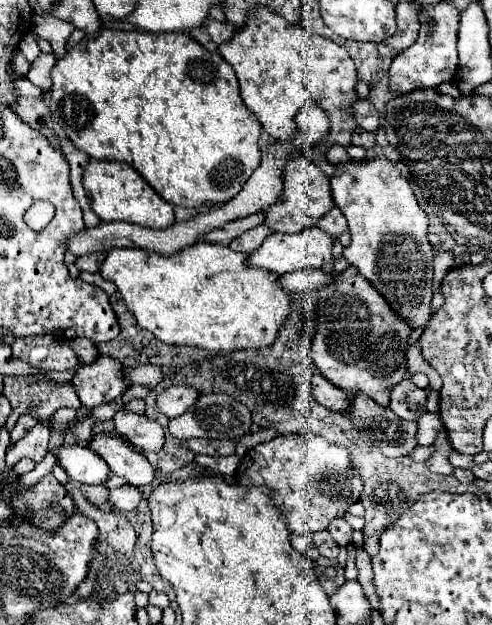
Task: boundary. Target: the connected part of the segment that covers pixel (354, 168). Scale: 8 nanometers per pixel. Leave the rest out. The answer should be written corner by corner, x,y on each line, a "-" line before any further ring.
371,159
361,165
345,163
339,165
339,171
331,177
331,193
335,205
343,211
349,231
351,245
343,251
343,257
357,267
357,271
371,281
371,285
385,297
391,309
413,329
425,327
433,319
431,307
431,287
433,287
433,245
427,241
427,215
417,205
415,193
409,181
395,169
395,165
387,159

